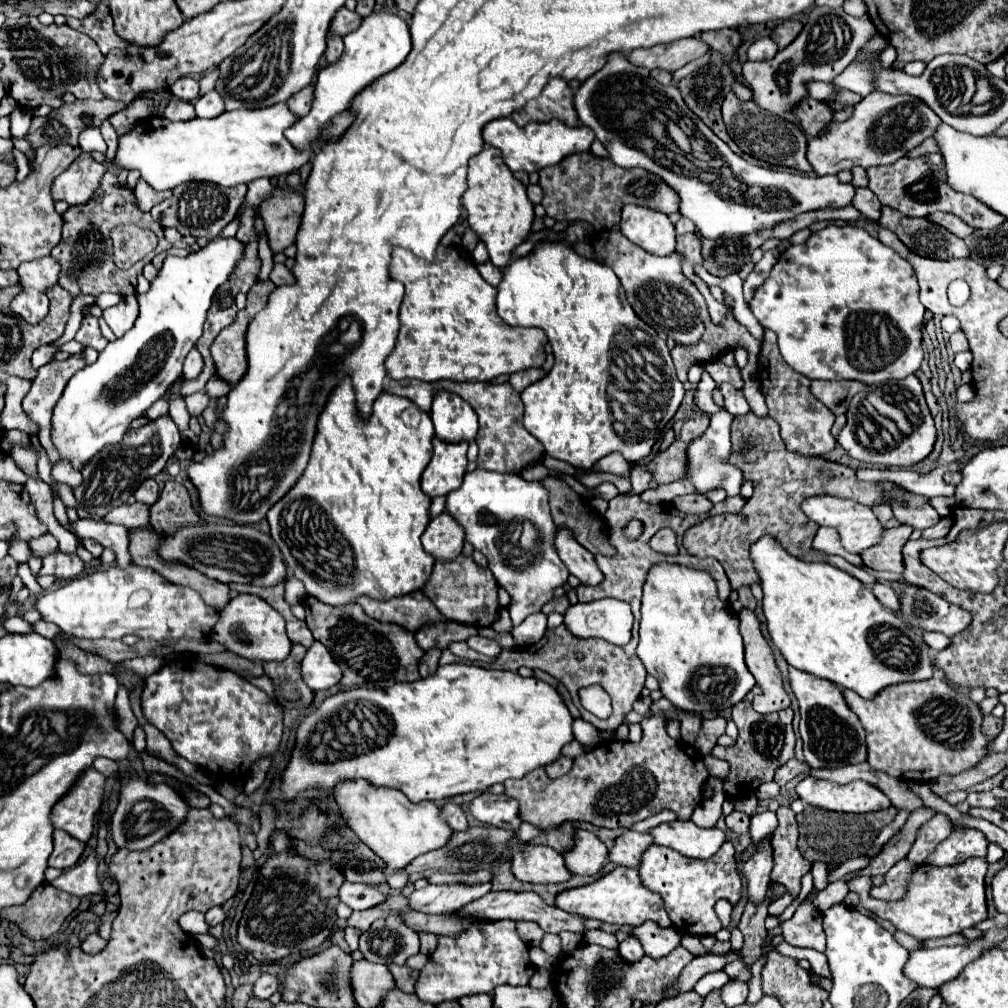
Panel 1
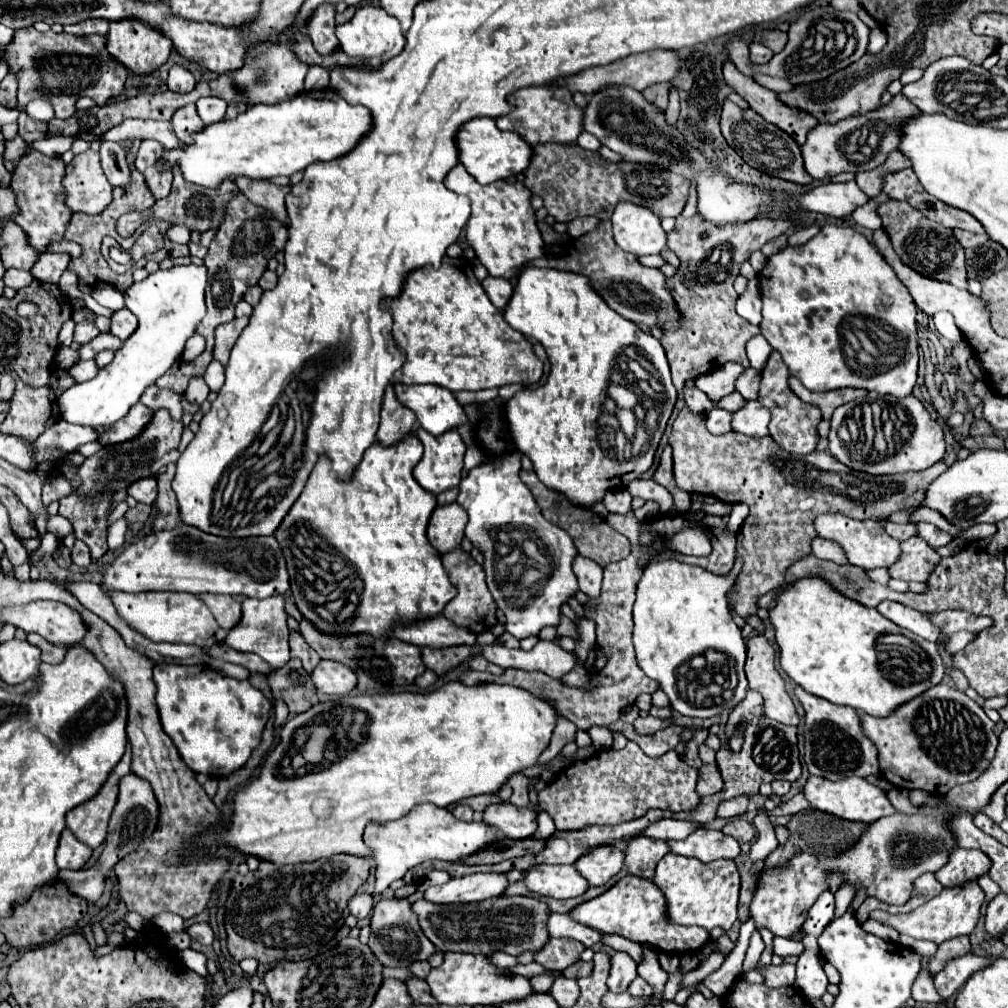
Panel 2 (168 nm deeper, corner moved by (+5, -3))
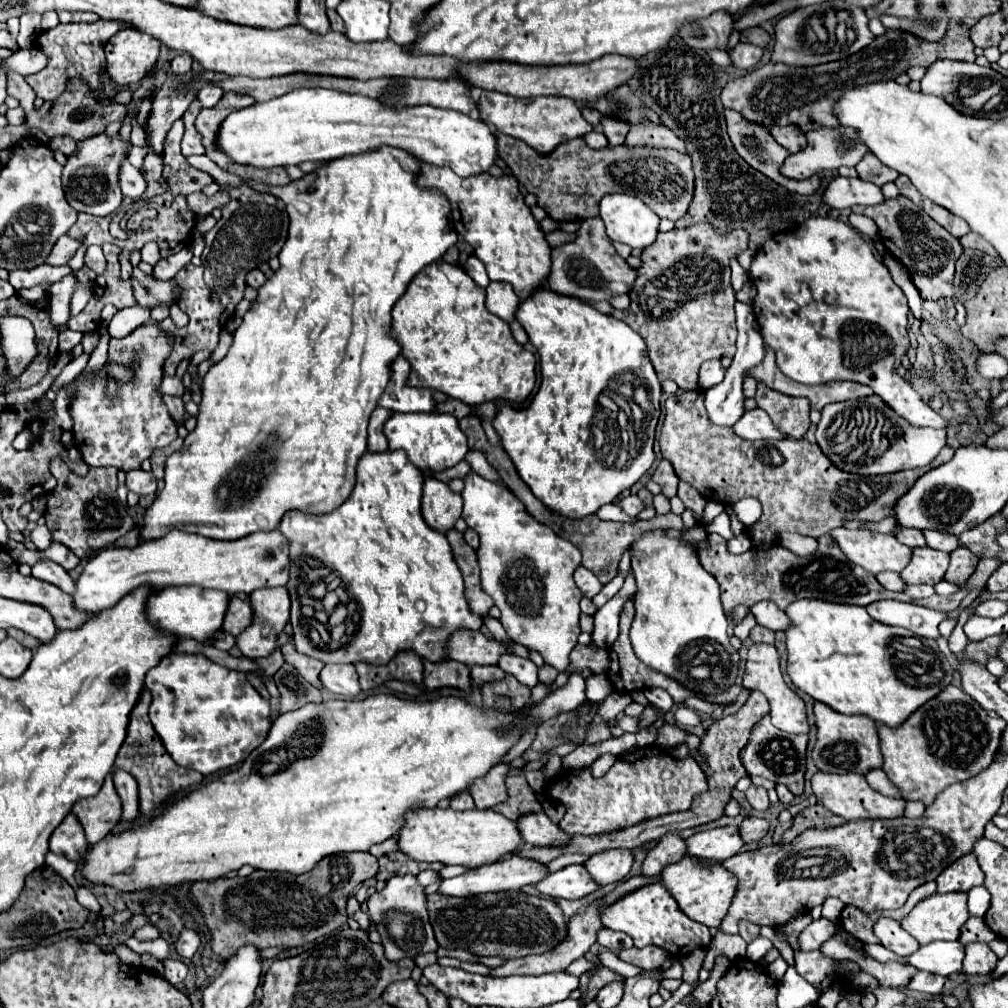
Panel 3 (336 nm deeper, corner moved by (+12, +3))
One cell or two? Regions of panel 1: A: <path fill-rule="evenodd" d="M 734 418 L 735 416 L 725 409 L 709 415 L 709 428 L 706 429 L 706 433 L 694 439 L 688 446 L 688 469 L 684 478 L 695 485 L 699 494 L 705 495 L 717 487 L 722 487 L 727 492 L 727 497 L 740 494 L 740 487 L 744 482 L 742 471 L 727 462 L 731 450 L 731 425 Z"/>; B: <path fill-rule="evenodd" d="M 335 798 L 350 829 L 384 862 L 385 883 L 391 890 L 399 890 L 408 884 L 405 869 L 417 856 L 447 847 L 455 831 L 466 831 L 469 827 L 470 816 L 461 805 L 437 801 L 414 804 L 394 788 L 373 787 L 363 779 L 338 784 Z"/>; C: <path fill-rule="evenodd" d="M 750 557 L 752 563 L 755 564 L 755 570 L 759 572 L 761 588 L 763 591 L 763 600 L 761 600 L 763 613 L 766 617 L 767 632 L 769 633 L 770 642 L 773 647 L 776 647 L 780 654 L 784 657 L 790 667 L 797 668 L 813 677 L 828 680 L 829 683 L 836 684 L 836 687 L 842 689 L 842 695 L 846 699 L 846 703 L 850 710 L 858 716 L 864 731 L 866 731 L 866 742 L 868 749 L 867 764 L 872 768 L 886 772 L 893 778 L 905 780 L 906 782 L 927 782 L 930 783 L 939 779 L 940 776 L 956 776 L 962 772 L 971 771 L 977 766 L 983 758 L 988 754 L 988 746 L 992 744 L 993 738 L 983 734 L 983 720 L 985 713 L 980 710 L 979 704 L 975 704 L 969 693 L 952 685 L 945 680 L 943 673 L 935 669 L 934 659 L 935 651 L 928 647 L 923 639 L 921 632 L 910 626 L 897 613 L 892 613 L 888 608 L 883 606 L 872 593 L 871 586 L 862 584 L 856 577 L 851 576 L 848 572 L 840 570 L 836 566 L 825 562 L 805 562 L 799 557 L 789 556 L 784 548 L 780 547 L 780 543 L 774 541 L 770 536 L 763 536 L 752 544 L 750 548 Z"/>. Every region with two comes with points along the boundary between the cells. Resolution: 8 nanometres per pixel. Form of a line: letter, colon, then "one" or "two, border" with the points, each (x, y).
A: one
B: two, border (441, 804), (440, 815), (455, 830)
C: two, border (936, 670), (927, 679), (888, 686), (870, 699), (861, 697), (853, 690), (842, 689)

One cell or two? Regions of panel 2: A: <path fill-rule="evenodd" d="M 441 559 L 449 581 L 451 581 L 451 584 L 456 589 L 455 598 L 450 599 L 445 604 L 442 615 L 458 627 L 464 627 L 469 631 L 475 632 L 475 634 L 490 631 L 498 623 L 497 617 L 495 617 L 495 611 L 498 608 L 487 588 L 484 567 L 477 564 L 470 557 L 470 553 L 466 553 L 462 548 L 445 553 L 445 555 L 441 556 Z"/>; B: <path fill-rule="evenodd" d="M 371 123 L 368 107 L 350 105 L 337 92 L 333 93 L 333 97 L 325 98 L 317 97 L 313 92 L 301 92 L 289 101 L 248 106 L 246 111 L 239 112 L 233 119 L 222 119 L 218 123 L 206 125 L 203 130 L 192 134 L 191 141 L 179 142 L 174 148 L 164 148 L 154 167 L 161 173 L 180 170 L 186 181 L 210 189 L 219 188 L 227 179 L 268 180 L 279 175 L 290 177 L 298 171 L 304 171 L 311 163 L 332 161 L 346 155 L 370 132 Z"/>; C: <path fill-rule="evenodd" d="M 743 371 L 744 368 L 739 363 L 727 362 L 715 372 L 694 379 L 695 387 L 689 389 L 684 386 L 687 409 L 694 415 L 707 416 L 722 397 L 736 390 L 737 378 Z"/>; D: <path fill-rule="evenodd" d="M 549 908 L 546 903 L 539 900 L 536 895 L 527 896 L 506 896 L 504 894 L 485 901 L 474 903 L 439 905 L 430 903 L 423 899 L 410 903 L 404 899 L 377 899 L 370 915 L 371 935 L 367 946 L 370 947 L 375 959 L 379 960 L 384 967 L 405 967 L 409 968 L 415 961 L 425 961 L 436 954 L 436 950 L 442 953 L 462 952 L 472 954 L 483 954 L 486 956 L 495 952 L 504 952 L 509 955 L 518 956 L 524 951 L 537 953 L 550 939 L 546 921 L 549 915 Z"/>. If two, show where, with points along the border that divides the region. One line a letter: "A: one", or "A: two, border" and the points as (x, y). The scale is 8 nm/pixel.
A: one
B: one
C: two, border (695, 386), (706, 395), (715, 404)
D: two, border (411, 904), (410, 908), (417, 918), (421, 931), (436, 949)

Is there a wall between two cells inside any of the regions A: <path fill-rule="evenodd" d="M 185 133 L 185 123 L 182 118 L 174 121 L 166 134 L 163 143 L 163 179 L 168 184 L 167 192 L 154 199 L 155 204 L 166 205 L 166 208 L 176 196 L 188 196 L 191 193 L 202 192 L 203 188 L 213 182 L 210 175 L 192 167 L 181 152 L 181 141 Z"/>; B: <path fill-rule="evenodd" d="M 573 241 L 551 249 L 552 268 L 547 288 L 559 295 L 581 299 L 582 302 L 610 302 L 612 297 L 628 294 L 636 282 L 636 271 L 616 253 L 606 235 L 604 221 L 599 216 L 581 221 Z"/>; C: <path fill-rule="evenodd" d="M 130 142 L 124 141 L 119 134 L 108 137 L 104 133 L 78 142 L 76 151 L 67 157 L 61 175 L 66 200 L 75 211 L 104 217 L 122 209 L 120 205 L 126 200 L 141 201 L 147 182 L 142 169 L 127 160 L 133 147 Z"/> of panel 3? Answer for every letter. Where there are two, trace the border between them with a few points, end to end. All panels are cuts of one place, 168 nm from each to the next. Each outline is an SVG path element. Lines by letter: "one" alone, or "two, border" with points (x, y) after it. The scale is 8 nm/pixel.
A: one
B: one
C: two, border (126, 160), (120, 164), (118, 173), (118, 183), (126, 199)

